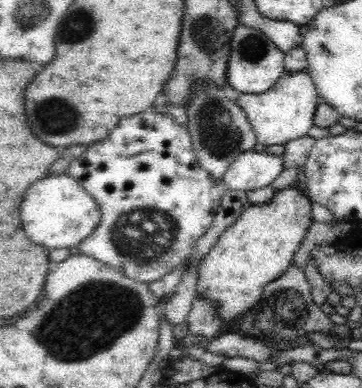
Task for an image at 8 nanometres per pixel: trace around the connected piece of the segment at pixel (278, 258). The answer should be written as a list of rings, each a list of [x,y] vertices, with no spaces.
[[[289,186],[277,190],[266,203],[244,207],[240,217],[199,262],[197,297],[213,303],[222,322],[228,323],[250,312],[266,287],[292,267],[294,254],[314,221],[311,204],[304,191]]]

